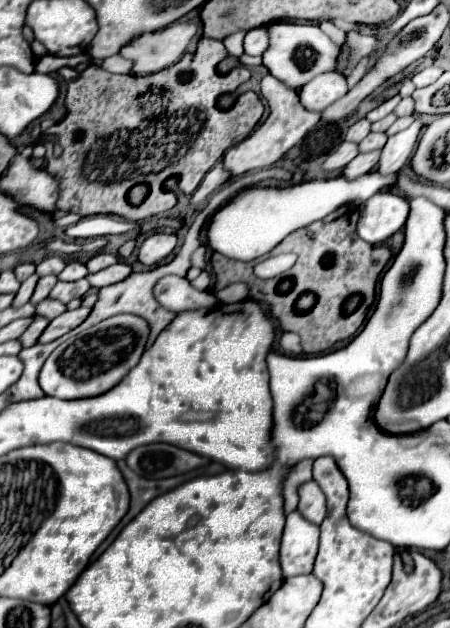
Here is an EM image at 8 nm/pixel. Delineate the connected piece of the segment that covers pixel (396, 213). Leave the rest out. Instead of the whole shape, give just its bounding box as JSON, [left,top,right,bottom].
[358,191,410,243]

